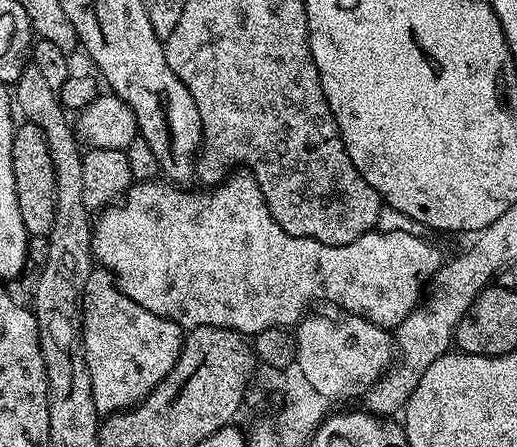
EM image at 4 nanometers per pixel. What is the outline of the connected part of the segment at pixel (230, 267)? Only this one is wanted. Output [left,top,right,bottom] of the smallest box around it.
[90,172,444,336]

